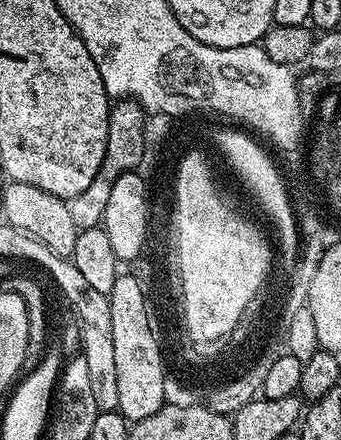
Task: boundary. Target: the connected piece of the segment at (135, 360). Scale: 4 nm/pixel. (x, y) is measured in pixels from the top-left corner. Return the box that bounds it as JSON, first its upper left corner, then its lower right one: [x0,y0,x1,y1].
[108,273,166,424]

